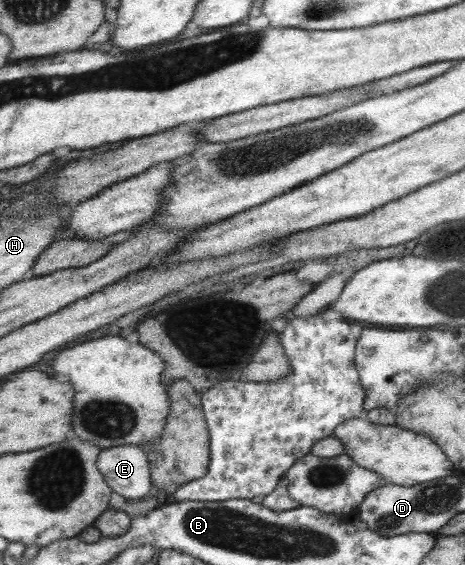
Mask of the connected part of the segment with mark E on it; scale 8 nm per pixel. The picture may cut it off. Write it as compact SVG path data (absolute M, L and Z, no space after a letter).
M125 445L100 449L97 466L111 491L127 501L147 498L151 490L150 468L141 447Z

